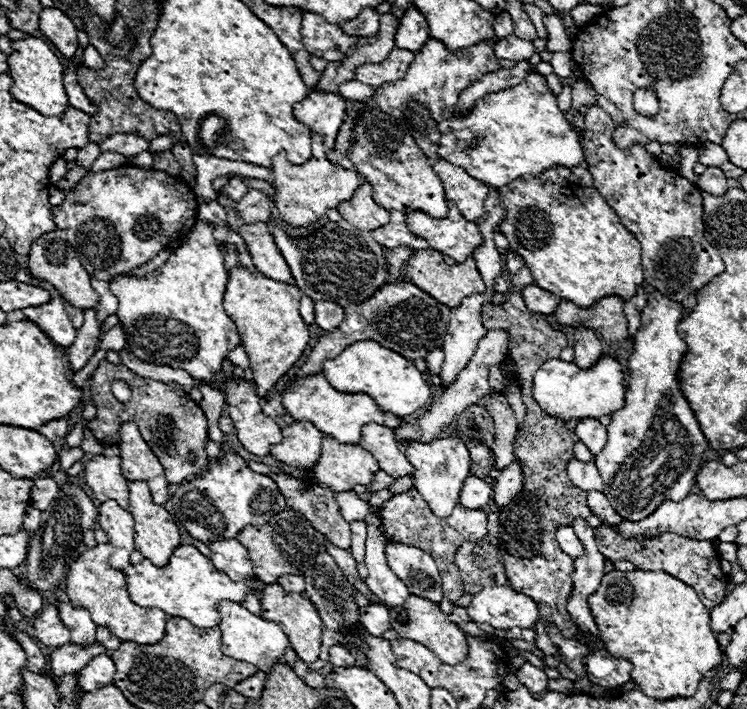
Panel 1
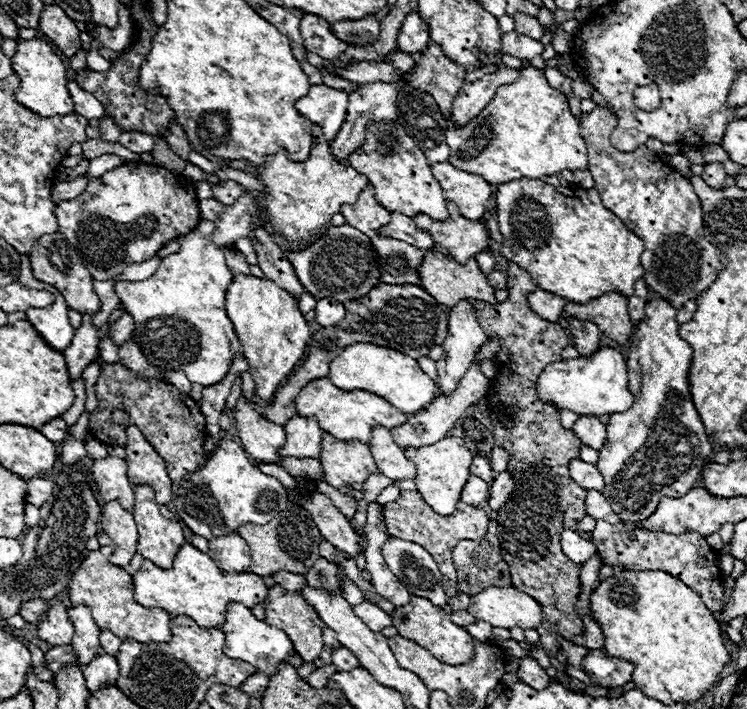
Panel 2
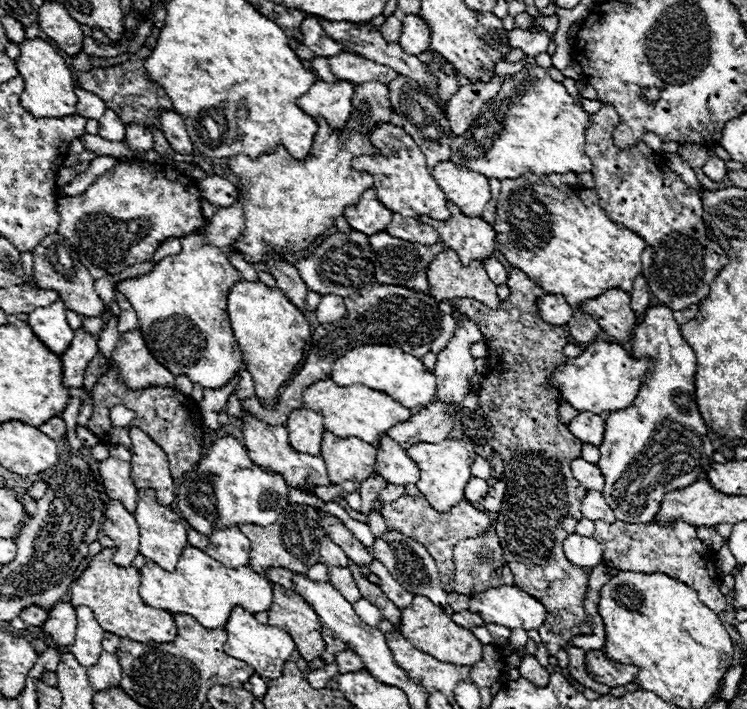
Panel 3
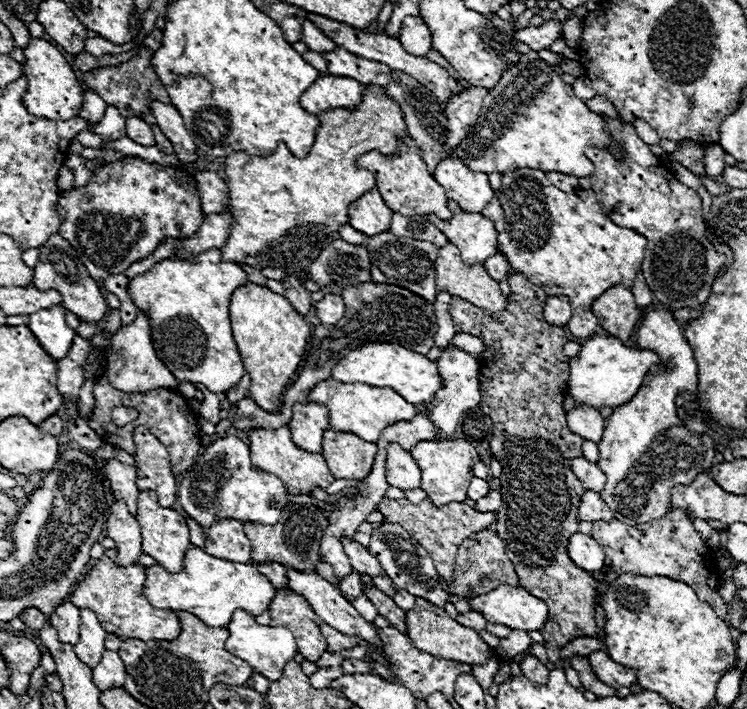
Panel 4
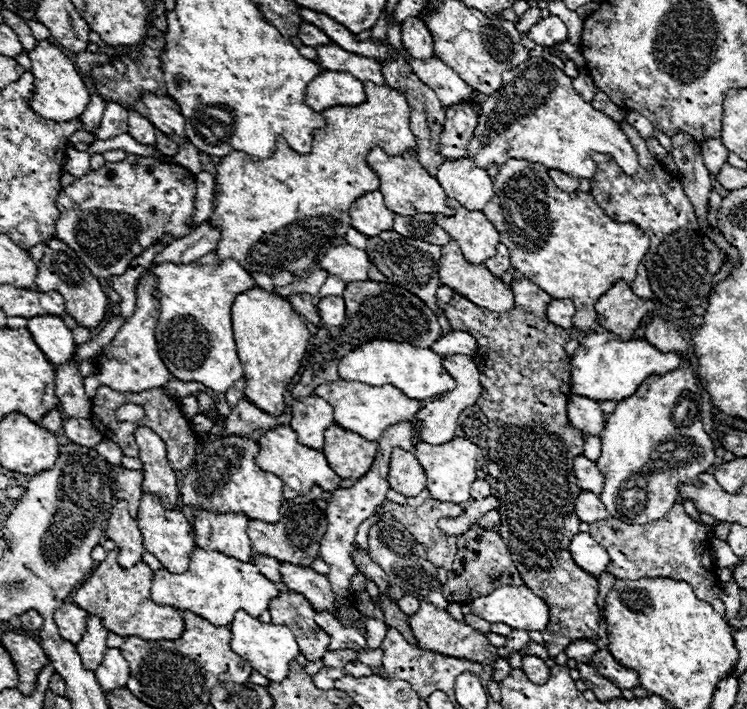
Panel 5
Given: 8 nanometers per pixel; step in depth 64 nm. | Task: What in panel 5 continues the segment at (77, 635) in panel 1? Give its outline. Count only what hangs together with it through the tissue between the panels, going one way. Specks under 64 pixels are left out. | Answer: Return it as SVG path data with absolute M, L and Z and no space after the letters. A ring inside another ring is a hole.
M88 614L86 632L82 634L82 640L76 644L76 652L80 654L88 670L96 670L100 666L106 650L106 634L108 630L102 626L102 622L94 614Z

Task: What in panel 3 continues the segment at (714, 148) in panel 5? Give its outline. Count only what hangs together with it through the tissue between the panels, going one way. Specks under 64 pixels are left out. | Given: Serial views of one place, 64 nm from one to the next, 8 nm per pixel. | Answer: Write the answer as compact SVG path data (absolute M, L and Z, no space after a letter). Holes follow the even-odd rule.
M710 156L704 164L704 174L712 180L712 182L724 182L726 180L726 164L724 160Z

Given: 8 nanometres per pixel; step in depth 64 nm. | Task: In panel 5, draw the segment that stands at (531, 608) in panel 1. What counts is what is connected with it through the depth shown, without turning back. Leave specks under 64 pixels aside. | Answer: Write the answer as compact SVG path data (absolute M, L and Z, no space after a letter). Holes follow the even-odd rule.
M500 586L488 596L470 602L472 614L488 620L490 624L502 622L516 630L542 632L550 620L548 606L542 598L526 586Z

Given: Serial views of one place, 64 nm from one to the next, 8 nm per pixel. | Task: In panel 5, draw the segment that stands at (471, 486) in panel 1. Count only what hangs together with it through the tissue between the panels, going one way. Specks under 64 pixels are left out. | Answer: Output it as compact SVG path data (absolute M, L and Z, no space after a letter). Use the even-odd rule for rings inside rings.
M478 478L478 480L474 480L474 482L472 482L470 496L472 496L474 500L480 500L480 498L484 498L484 496L490 496L490 492L492 492L492 486L490 486L486 480Z

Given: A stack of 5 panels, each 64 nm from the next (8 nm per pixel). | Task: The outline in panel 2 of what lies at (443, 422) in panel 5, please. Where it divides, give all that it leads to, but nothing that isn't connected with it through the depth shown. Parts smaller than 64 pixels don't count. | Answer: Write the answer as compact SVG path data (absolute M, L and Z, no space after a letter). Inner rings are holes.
M460 300L456 308L450 310L448 336L442 344L446 360L436 362L438 366L438 388L442 394L454 392L460 376L470 368L474 354L484 344L486 334L474 316L474 300Z

